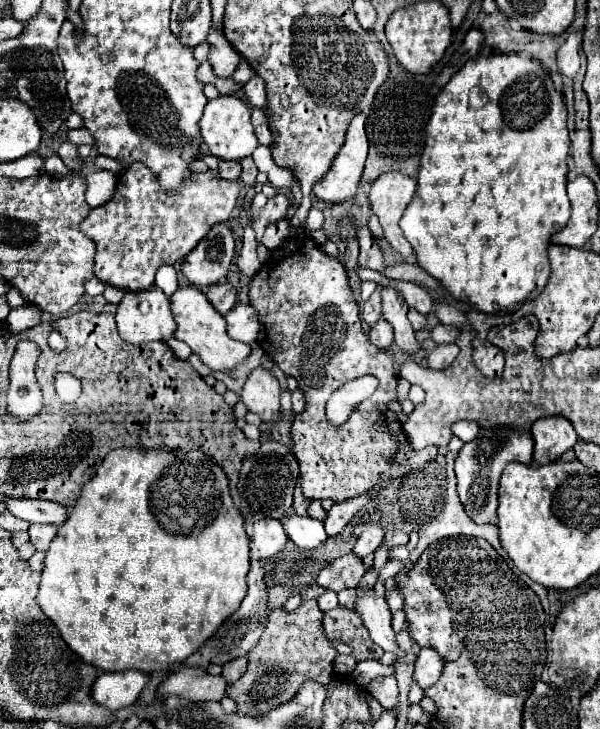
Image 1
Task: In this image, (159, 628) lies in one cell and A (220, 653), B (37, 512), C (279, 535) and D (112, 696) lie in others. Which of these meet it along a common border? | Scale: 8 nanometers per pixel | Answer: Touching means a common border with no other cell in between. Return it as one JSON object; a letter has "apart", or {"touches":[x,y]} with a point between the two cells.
{"A":{"touches":[230,615]},"B":{"touches":[65,520]},"C":{"touches":[250,541]},"D":{"touches":[127,670]}}

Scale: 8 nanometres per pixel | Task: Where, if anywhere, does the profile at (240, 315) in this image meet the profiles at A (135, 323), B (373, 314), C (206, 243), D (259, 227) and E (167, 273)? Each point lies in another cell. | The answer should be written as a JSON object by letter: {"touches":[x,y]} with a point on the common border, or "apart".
{"A":"apart","B":"apart","C":"apart","D":"apart","E":"apart"}

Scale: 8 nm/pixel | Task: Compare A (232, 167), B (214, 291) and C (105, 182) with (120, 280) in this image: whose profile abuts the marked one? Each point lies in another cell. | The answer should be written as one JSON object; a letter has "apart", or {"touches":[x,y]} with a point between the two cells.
{"A":{"touches":[232,179]},"B":"apart","C":{"touches":[110,197]}}

